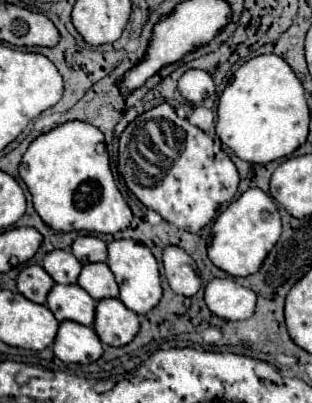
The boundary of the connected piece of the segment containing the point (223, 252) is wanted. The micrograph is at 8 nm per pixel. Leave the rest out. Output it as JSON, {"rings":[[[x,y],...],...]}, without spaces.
{"rings":[[[249,188],[237,200],[233,200],[211,226],[207,238],[207,254],[211,262],[223,272],[231,276],[251,276],[261,268],[263,260],[273,250],[279,236],[281,216],[273,198],[259,188]]]}

